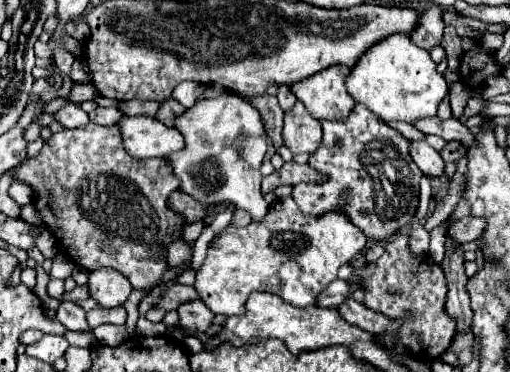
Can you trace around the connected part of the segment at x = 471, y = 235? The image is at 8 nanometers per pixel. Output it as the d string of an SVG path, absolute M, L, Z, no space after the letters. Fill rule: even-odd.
M464 217L460 221L454 221L448 231L446 231L446 237L452 239L454 243L468 243L468 241L474 241L480 237L480 233L484 231L486 223L484 219L478 219L478 217Z

